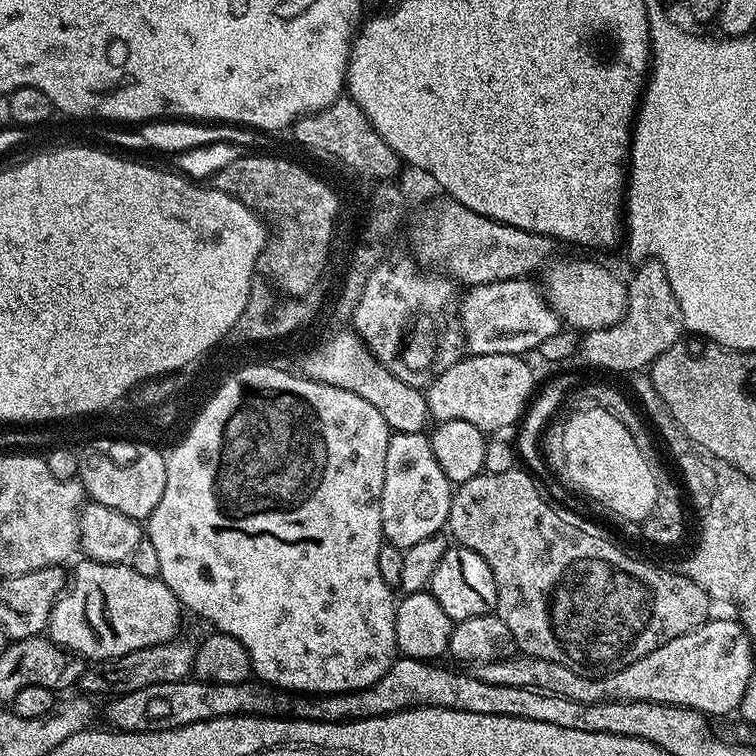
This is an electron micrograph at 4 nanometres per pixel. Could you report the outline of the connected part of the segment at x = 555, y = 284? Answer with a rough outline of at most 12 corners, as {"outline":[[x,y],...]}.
{"outline":[[558,260],[542,288],[565,325],[593,332],[628,308],[628,286],[592,260]]}

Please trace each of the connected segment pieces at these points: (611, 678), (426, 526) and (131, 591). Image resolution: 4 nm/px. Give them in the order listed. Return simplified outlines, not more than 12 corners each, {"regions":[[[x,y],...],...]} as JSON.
{"regions":[[[708,618],[599,678],[524,655],[524,686],[715,718],[754,674],[739,619]],[[424,432],[388,437],[384,540],[447,525],[454,485]],[[89,558],[46,636],[88,662],[169,643],[182,605],[164,581]]]}

